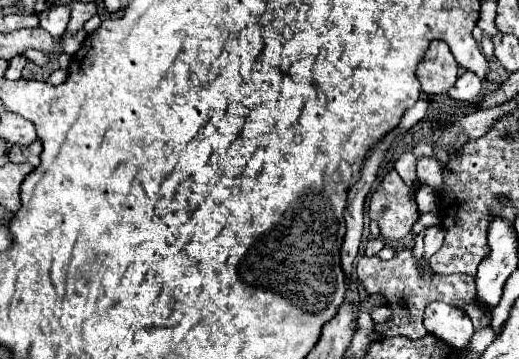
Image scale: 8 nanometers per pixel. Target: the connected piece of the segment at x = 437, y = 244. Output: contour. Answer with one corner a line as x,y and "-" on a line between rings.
425,227
425,235
423,235
423,265
427,265
429,259
441,248
443,237
445,235
443,235
441,227

